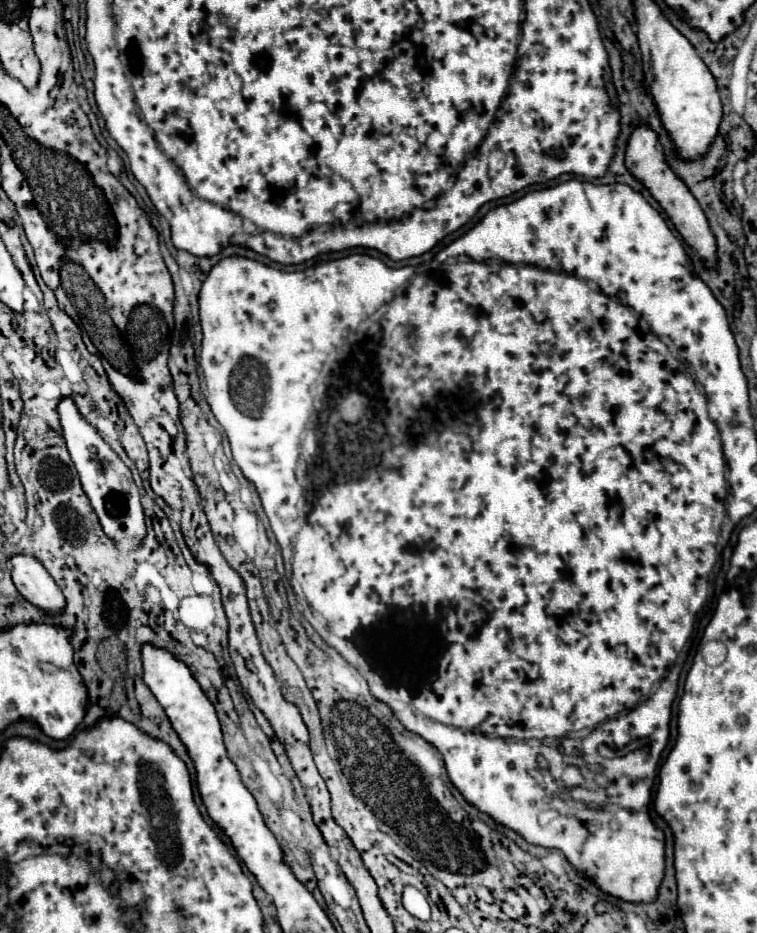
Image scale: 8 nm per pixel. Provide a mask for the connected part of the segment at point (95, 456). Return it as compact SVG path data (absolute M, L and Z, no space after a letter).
M63 398L59 402L59 416L61 416L61 428L63 428L63 436L65 436L71 460L79 472L83 492L87 494L87 498L101 522L103 532L117 544L131 542L131 544L139 546L147 534L147 528L145 528L141 496L139 496L137 484L131 476L131 470L109 448L109 444L99 436L99 432L79 414L79 410L71 398Z

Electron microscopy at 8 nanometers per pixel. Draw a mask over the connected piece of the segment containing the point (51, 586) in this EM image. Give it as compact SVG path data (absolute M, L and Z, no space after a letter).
M17 554L9 562L13 582L27 602L37 606L47 616L63 612L65 598L41 562L29 554Z

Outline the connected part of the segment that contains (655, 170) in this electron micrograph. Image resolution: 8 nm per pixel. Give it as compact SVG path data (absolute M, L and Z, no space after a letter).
M635 126L635 130L631 130L631 138L627 142L627 150L625 150L625 162L627 162L627 170L631 170L631 176L639 182L643 182L643 186L651 192L651 196L659 202L659 206L667 212L669 220L673 222L673 226L677 228L677 232L683 236L683 240L705 260L707 266L715 266L715 236L711 234L709 222L699 206L699 202L695 202L695 196L687 190L687 186L683 186L683 180L667 166L667 160L663 158L663 152L659 150L659 138L655 134L655 130L647 130L647 126Z

